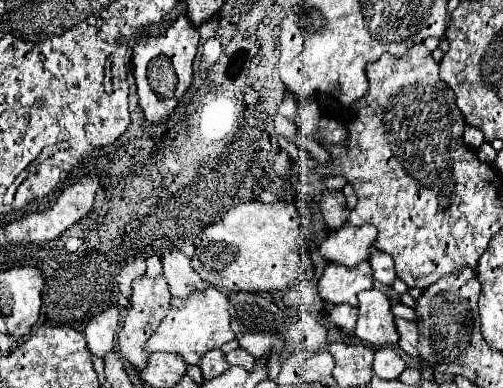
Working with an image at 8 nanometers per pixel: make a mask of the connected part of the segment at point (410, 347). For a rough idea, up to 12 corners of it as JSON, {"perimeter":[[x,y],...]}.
{"perimeter":[[397,319],[399,347],[419,359],[419,329],[415,323]]}

